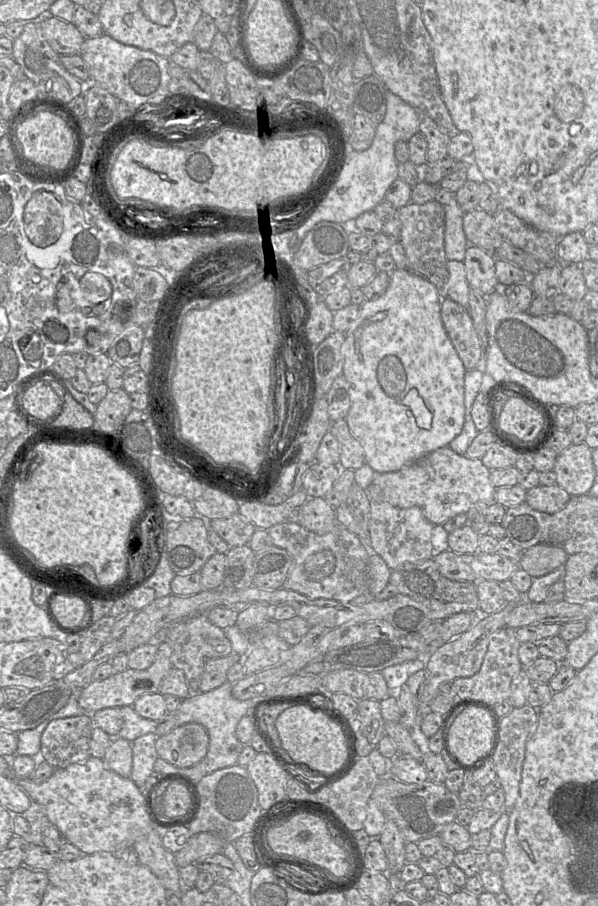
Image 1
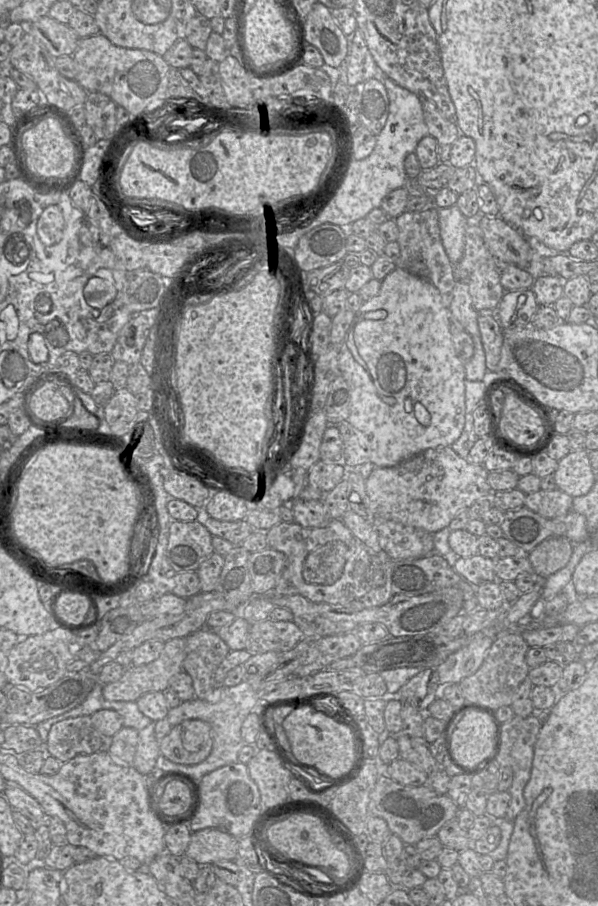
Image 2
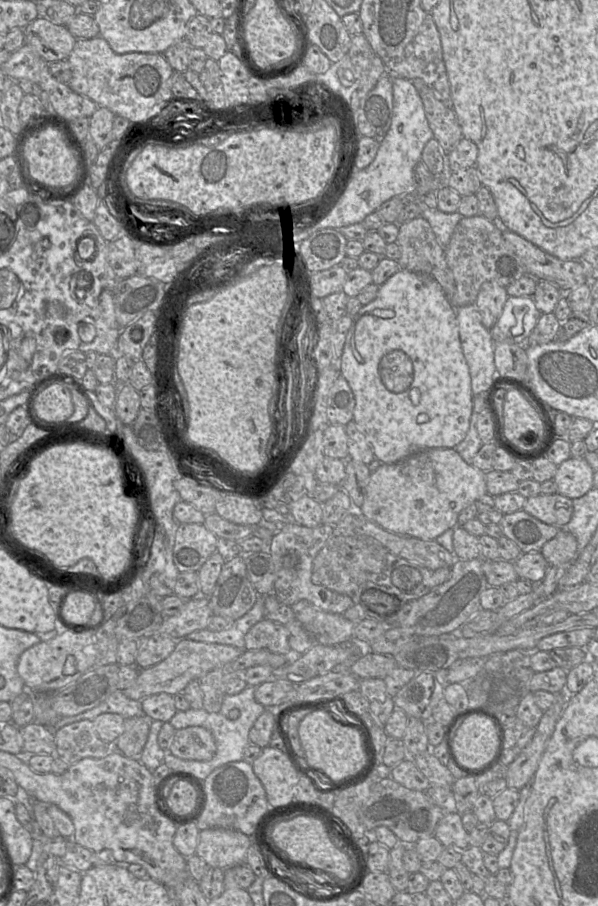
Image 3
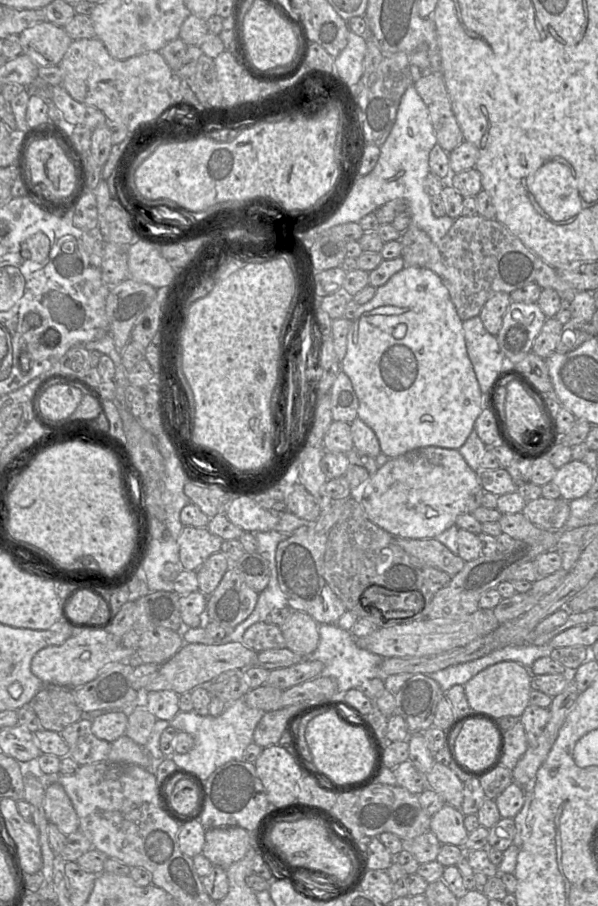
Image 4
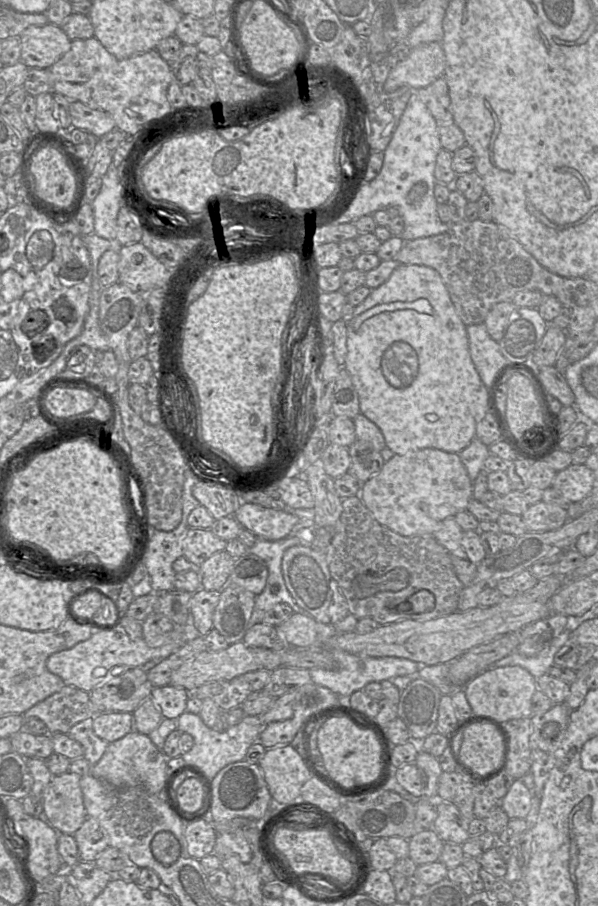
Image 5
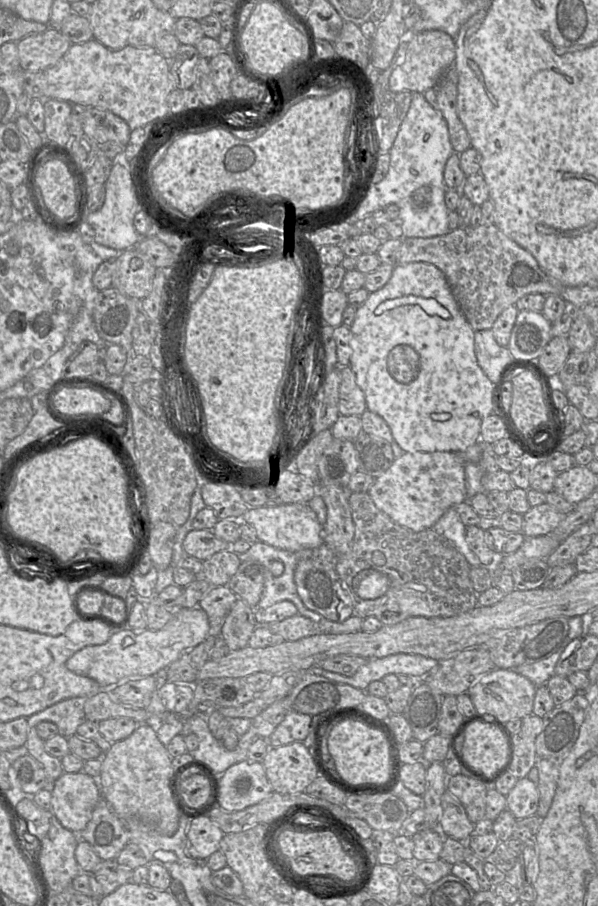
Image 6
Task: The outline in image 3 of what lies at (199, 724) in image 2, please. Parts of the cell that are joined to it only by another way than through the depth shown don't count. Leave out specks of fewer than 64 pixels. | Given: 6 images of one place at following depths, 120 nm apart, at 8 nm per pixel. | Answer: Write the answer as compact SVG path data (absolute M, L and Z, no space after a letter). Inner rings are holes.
M189 726L176 730L168 751L180 759L208 761L216 753L216 742L208 729Z

